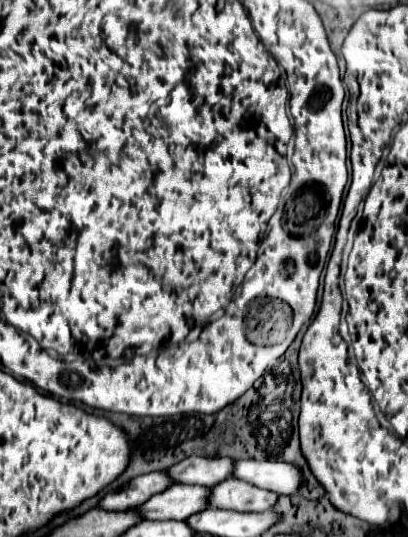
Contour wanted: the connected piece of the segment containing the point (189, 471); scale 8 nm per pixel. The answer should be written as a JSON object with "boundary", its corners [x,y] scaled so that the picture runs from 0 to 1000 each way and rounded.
{"boundary":[[[453,851],[453,858],[439,858],[434,866],[414,870],[409,881],[424,888],[429,899],[453,899],[453,903],[532,903],[547,892],[566,885],[571,858],[556,851]]]}

